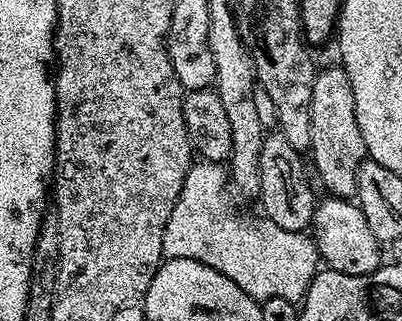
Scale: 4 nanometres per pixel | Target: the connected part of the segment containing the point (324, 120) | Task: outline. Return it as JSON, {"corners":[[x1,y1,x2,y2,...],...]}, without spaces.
{"corners":[[334,64,318,69,315,84,311,88,311,144,308,153,313,154,313,166,334,198,352,199,357,193,359,168,367,160,363,132,359,132,359,120,355,120,355,92,351,92,351,80,344,66]]}

